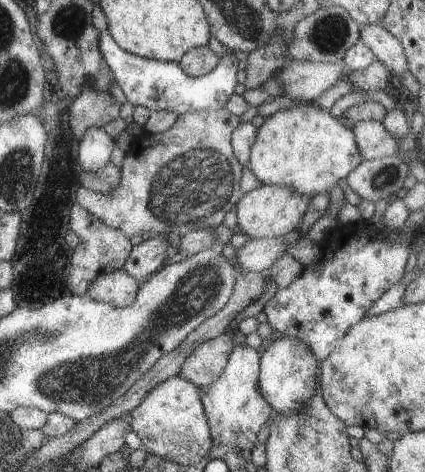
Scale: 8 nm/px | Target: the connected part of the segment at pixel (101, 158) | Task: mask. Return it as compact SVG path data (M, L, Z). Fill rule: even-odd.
M90 127L79 138L78 164L82 170L94 172L108 162L114 146L113 139L102 127Z

